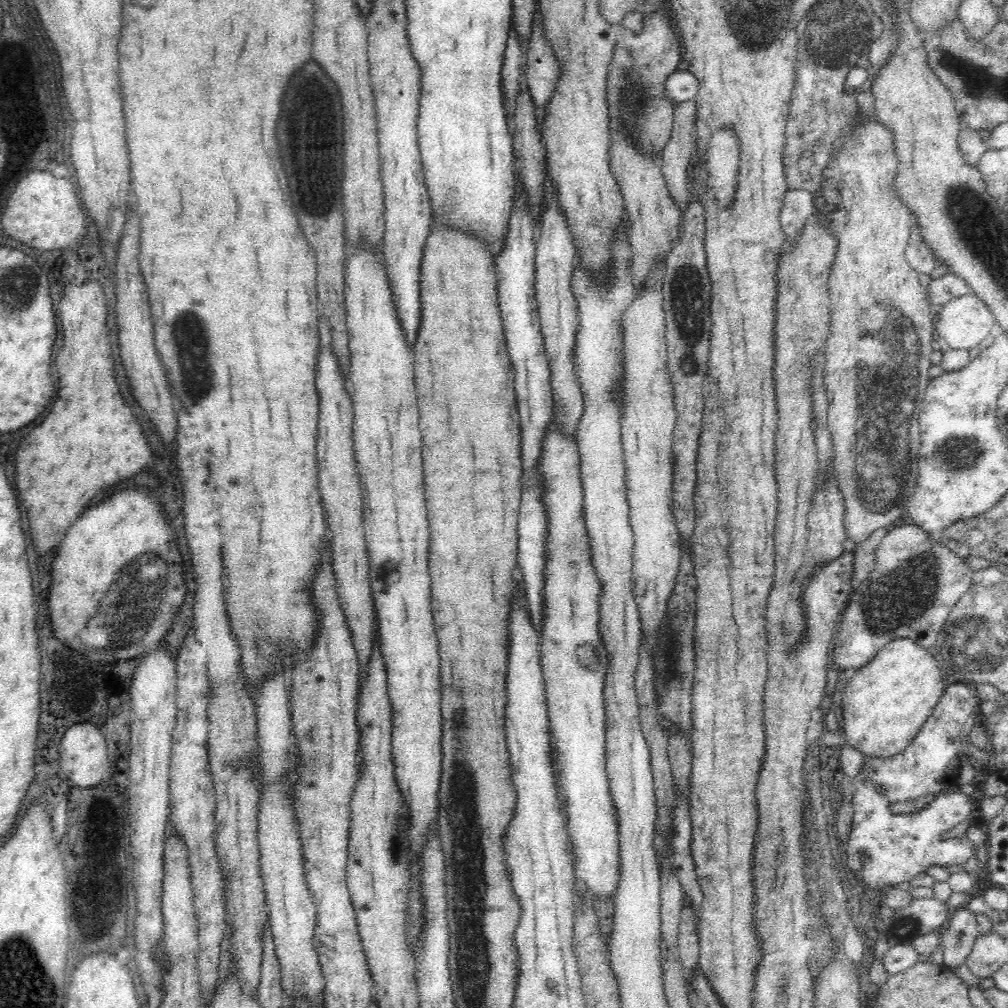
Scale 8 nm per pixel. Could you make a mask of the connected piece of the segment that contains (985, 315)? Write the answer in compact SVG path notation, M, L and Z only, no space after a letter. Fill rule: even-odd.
M973 293L947 302L935 311L938 334L952 349L972 349L996 331L994 315Z

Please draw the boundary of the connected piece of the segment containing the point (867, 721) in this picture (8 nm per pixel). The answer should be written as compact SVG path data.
M900 638L885 644L868 664L856 670L844 689L840 720L846 742L864 756L874 758L892 758L904 752L944 694L942 675L934 657L914 641Z

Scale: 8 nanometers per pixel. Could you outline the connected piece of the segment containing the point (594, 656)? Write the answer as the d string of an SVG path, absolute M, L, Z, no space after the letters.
M553 416L553 422L551 423L551 426L549 427L548 430L548 435L544 436L544 444L542 444L542 454L540 454L540 462L538 462L538 469L540 469L540 485L543 486L543 492L545 494L543 495L543 500L544 500L544 505L546 505L546 509L548 509L548 540L546 540L546 562L544 562L544 624L542 624L543 630L541 631L542 637L540 637L540 652L541 652L541 669L543 670L543 679L545 682L545 699L547 700L547 713L548 713L548 718L549 718L549 725L551 726L550 734L551 734L551 741L556 742L556 750L558 750L558 773L560 773L560 782L557 782L557 793L559 795L562 795L564 797L564 800L562 800L562 803L564 803L564 816L568 817L568 820L565 820L565 826L567 830L567 834L569 835L569 840L568 842L570 843L570 846L573 846L575 850L573 851L573 854L575 854L574 857L572 857L572 861L574 861L574 870L575 870L575 877L578 878L579 880L582 880L587 886L588 886L588 892L591 897L597 896L597 898L605 898L605 900L613 900L615 902L615 890L618 888L618 882L620 880L620 832L618 828L618 821L617 821L617 816L616 814L616 809L615 806L613 805L613 800L612 800L612 795L609 789L609 780L607 777L607 772L605 769L605 708L604 708L604 697L603 697L603 690L605 688L605 674L607 671L607 666L608 666L608 657L606 653L606 649L604 648L603 642L602 642L602 637L600 637L600 627L599 627L599 594L601 591L601 582L599 581L599 578L596 576L596 571L594 570L594 567L592 566L591 563L591 550L589 550L589 538L588 538L588 533L586 530L586 525L585 525L585 518L583 515L583 503L584 503L584 490L582 487L582 481L581 481L581 470L580 470L580 459L579 459L579 450L577 447L577 441L576 440L571 440L571 437L564 437L560 431L558 431L558 427L556 427L556 421L554 421L554 416Z

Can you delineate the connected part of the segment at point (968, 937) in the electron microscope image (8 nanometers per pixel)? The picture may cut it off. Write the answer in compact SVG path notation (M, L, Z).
M963 905L952 913L945 928L940 931L939 946L943 951L943 964L951 969L966 964L976 938L976 915Z

